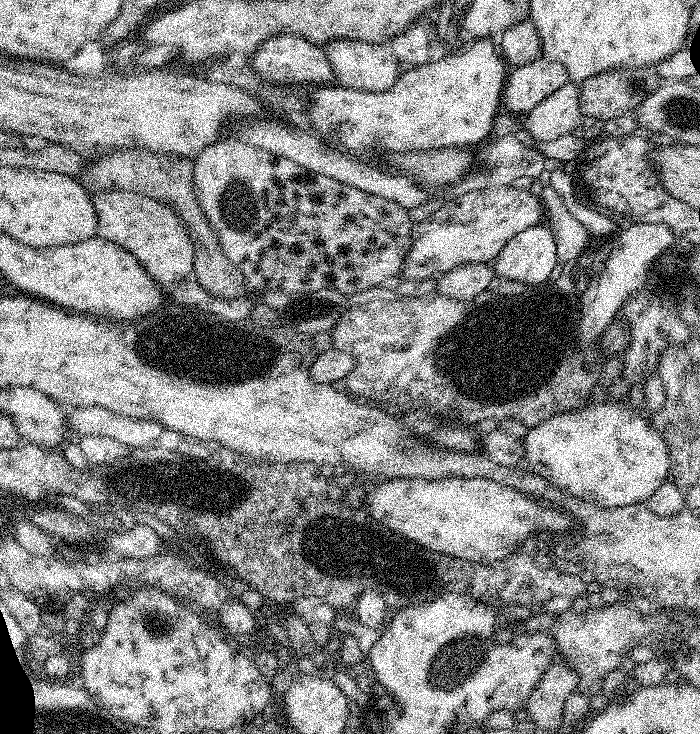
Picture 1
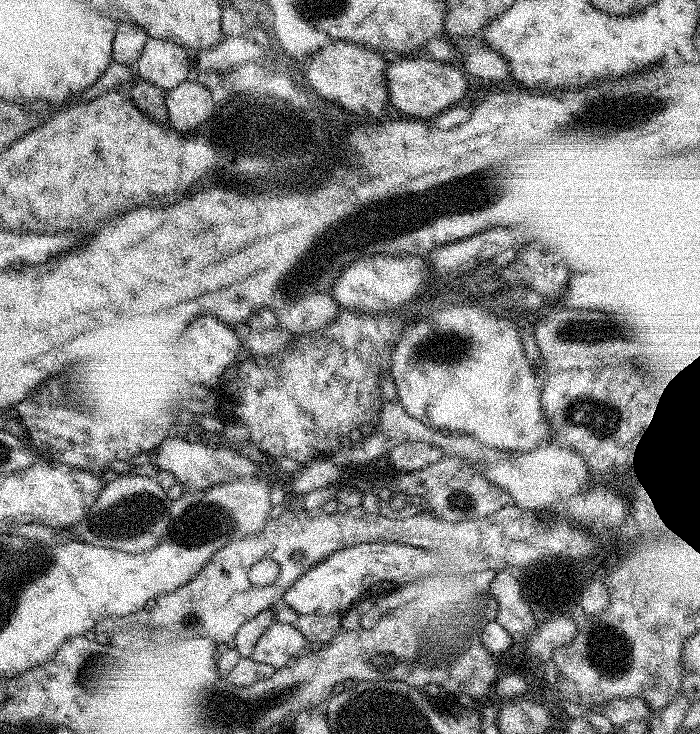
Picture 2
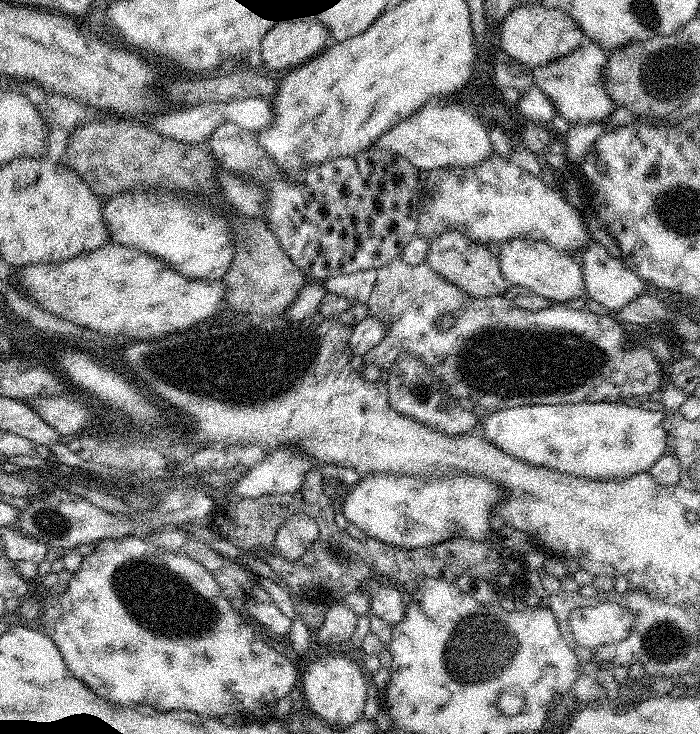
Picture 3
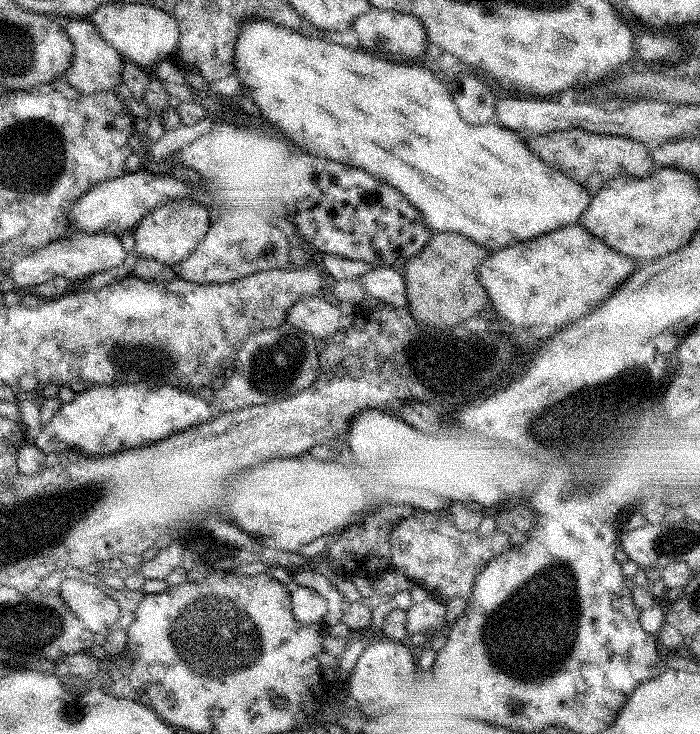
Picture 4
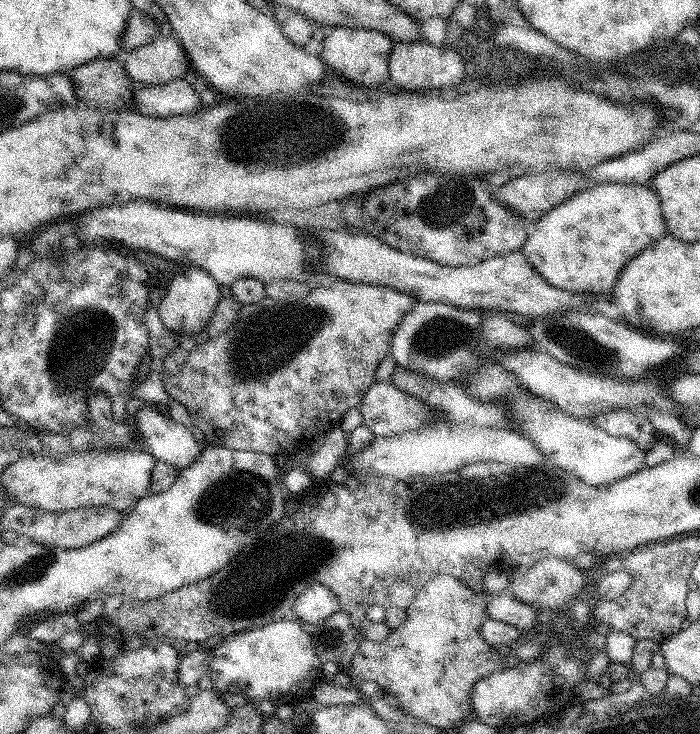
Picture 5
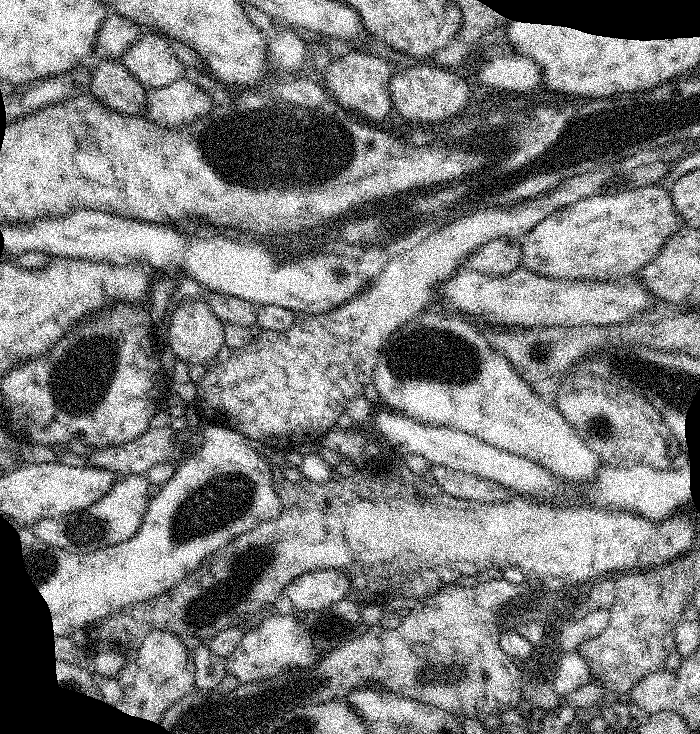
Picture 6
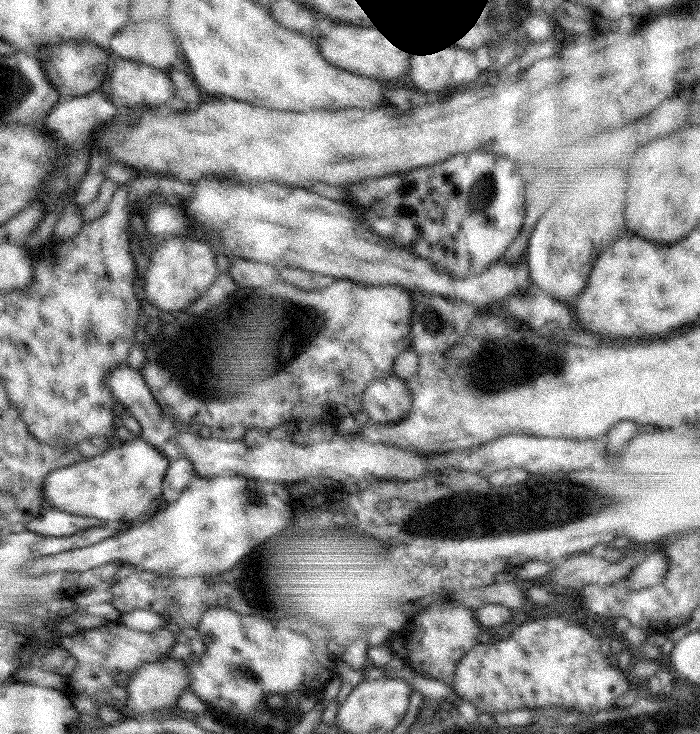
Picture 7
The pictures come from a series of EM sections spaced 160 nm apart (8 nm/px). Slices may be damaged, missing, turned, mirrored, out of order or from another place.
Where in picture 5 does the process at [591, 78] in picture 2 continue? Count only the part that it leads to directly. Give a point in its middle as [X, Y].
[604, 25]

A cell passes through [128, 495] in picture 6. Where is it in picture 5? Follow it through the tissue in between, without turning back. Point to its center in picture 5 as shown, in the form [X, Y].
[79, 529]

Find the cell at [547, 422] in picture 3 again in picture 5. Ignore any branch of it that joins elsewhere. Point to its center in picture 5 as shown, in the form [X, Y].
[119, 480]

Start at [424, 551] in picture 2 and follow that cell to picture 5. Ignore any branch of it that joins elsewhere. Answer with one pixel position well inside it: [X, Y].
[317, 604]

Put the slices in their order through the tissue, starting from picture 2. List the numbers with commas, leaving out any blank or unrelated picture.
2, 6, 5, 7, 1, 3, 4

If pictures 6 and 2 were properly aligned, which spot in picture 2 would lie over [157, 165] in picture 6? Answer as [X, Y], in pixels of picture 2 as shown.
[159, 157]

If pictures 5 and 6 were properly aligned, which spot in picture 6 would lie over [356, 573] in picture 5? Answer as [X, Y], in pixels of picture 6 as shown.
[358, 565]

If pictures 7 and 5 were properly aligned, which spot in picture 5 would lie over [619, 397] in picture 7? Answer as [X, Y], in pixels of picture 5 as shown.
[620, 389]

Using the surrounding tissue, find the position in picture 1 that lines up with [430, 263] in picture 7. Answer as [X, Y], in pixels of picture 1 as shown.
[299, 271]

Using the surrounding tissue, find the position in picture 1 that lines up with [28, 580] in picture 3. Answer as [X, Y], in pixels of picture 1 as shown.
[52, 616]

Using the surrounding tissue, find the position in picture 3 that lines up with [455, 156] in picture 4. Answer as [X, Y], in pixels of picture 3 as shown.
[256, 161]

